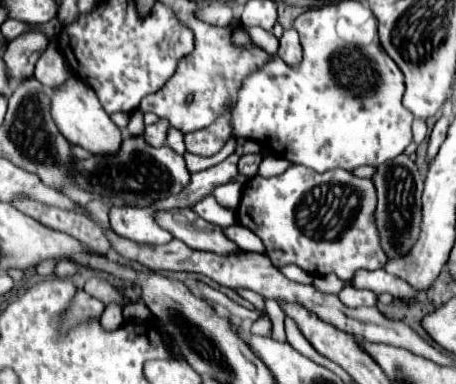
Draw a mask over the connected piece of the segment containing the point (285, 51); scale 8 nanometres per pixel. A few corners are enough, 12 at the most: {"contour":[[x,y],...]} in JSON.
{"contour":[[295,29],[283,33],[277,55],[291,67],[301,61]]}

